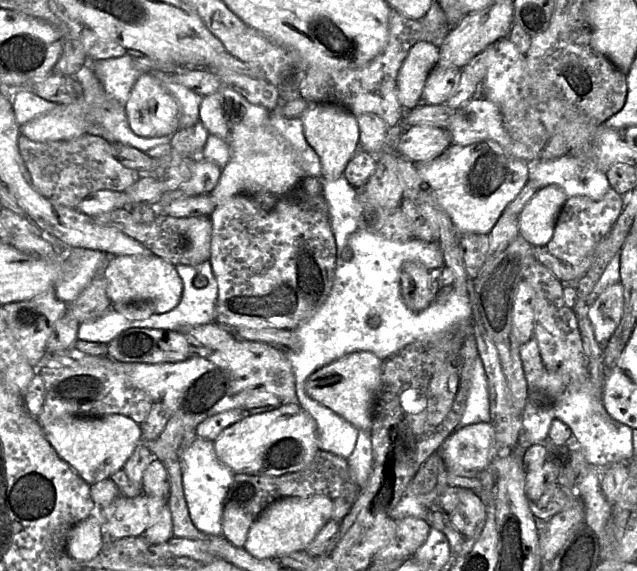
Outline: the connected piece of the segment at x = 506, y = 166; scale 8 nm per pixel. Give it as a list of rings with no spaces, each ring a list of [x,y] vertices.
[[[493,141],[468,146],[452,144],[440,156],[418,164],[417,171],[436,205],[449,216],[459,233],[489,234],[529,179],[529,164],[510,156]]]

